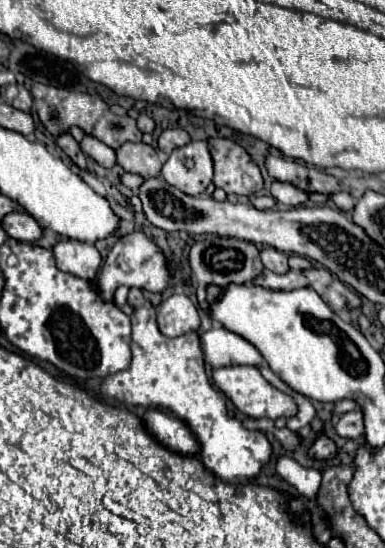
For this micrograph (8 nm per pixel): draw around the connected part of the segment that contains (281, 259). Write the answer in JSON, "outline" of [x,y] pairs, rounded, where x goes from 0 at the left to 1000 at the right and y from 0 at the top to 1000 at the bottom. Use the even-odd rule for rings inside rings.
{"outline":[[[686,453],[675,460],[675,474],[686,489],[717,496],[717,500],[743,500],[748,496],[748,467],[738,460],[722,460],[717,453]]]}

